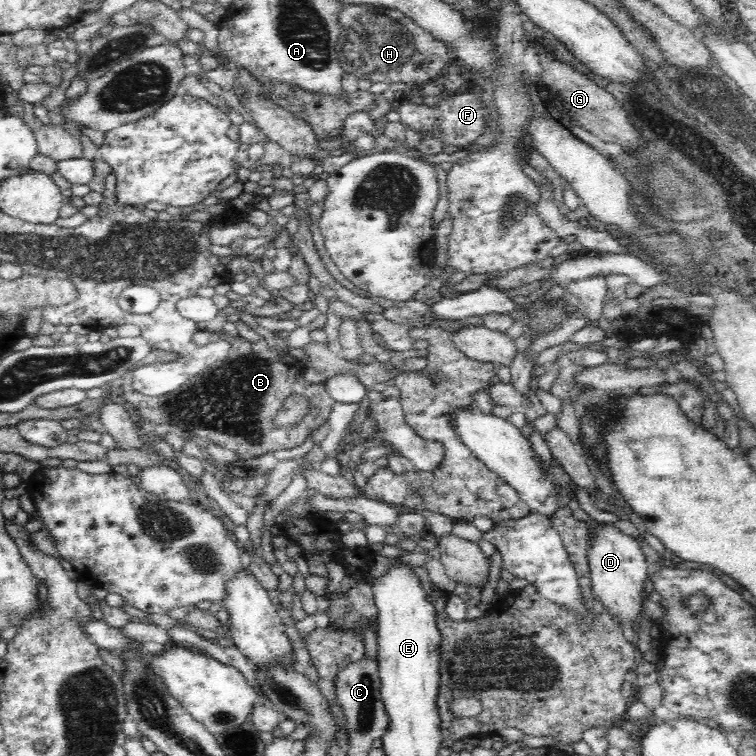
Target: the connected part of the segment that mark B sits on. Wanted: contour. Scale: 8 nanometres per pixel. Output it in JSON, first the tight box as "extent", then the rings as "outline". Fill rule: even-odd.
{"extent":[133,329,335,460],"outline":[[[198,329],[194,332],[194,350],[178,354],[178,358],[169,361],[171,352],[152,350],[150,354],[135,367],[133,372],[133,389],[145,395],[138,409],[142,410],[146,427],[168,423],[180,427],[183,431],[199,436],[215,445],[238,453],[238,460],[250,460],[275,450],[297,450],[309,438],[313,437],[318,428],[329,422],[335,404],[334,398],[326,391],[325,384],[312,384],[303,379],[303,374],[292,364],[286,364],[288,356],[283,356],[282,350],[272,350],[266,340],[260,337],[255,341],[246,340],[240,335],[227,334],[224,329],[220,332],[209,332]],[[291,395],[305,396],[315,407],[315,412],[306,420],[306,424],[299,425],[296,429],[276,429],[274,418],[282,408],[284,400]]]}

